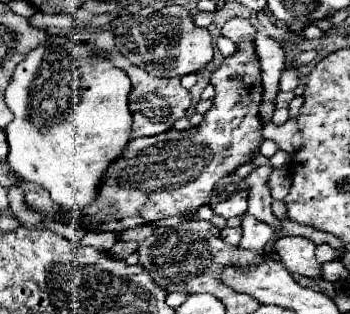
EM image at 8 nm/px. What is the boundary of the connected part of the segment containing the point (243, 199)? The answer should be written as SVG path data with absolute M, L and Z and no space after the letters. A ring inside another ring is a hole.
M237 189L235 193L227 195L227 199L219 199L211 207L213 207L215 215L221 215L225 219L243 215L245 213L245 207L247 207L247 191L245 189Z

